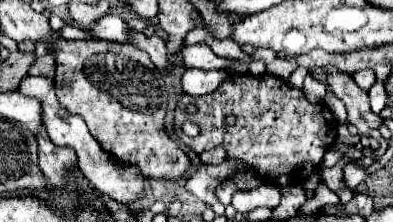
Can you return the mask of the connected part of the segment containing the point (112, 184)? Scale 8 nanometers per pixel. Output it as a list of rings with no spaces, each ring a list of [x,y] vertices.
[[[27,76],[27,78],[21,80],[19,92],[23,92],[25,96],[35,96],[35,98],[41,100],[41,104],[43,104],[43,120],[45,120],[45,128],[47,128],[47,134],[49,134],[51,142],[57,144],[57,146],[69,146],[69,148],[73,148],[77,152],[79,170],[83,172],[83,176],[93,186],[97,186],[103,194],[107,194],[111,200],[117,200],[121,204],[131,204],[131,202],[143,198],[145,180],[147,178],[141,174],[141,170],[137,170],[137,166],[133,166],[133,164],[119,162],[109,152],[105,152],[101,148],[101,144],[89,134],[89,130],[85,126],[85,120],[81,116],[65,114],[67,110],[59,106],[53,82],[49,78],[45,78],[45,76]]]

